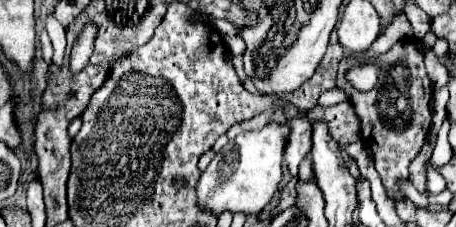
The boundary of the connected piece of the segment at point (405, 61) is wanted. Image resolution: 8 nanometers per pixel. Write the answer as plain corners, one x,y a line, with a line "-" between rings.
400,40
386,54
376,58
376,64
382,68
380,78
372,90
360,92
348,82
346,72
352,68
350,60
340,62
336,86
348,94
350,104
360,118
362,140
370,148
374,166
382,178
388,198
396,204
398,200
406,200
406,194
400,188
400,180
408,180
408,166
418,156
430,130
430,98
434,86
424,68
424,54
416,48
414,40

